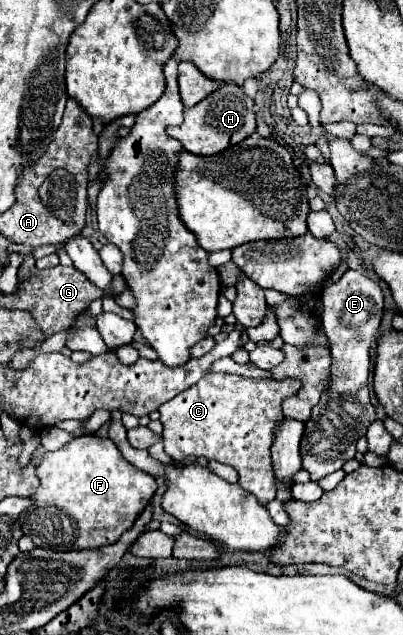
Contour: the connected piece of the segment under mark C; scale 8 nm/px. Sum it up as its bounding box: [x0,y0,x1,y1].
[160,372,300,504]

